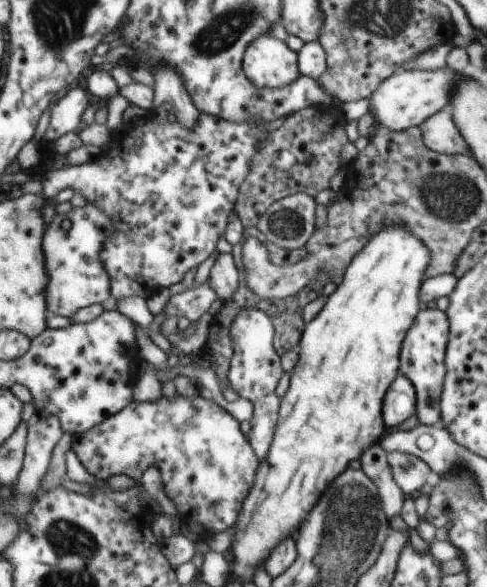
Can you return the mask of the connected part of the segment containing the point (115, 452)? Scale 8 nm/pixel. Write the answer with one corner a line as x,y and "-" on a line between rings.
179,393
172,400
161,395
161,399
151,403
131,403
111,416
111,421
102,421
91,431
76,437
71,450
79,455
91,473
104,482
112,475
127,475
139,484
149,467
157,467
165,494
176,506
182,518
183,530
187,532
195,527
203,527
213,533
223,533
235,526
241,505
253,487
257,467
261,464
261,459
251,449
247,437
241,433
235,417
231,417
228,411
212,399
205,399
201,395
185,399

